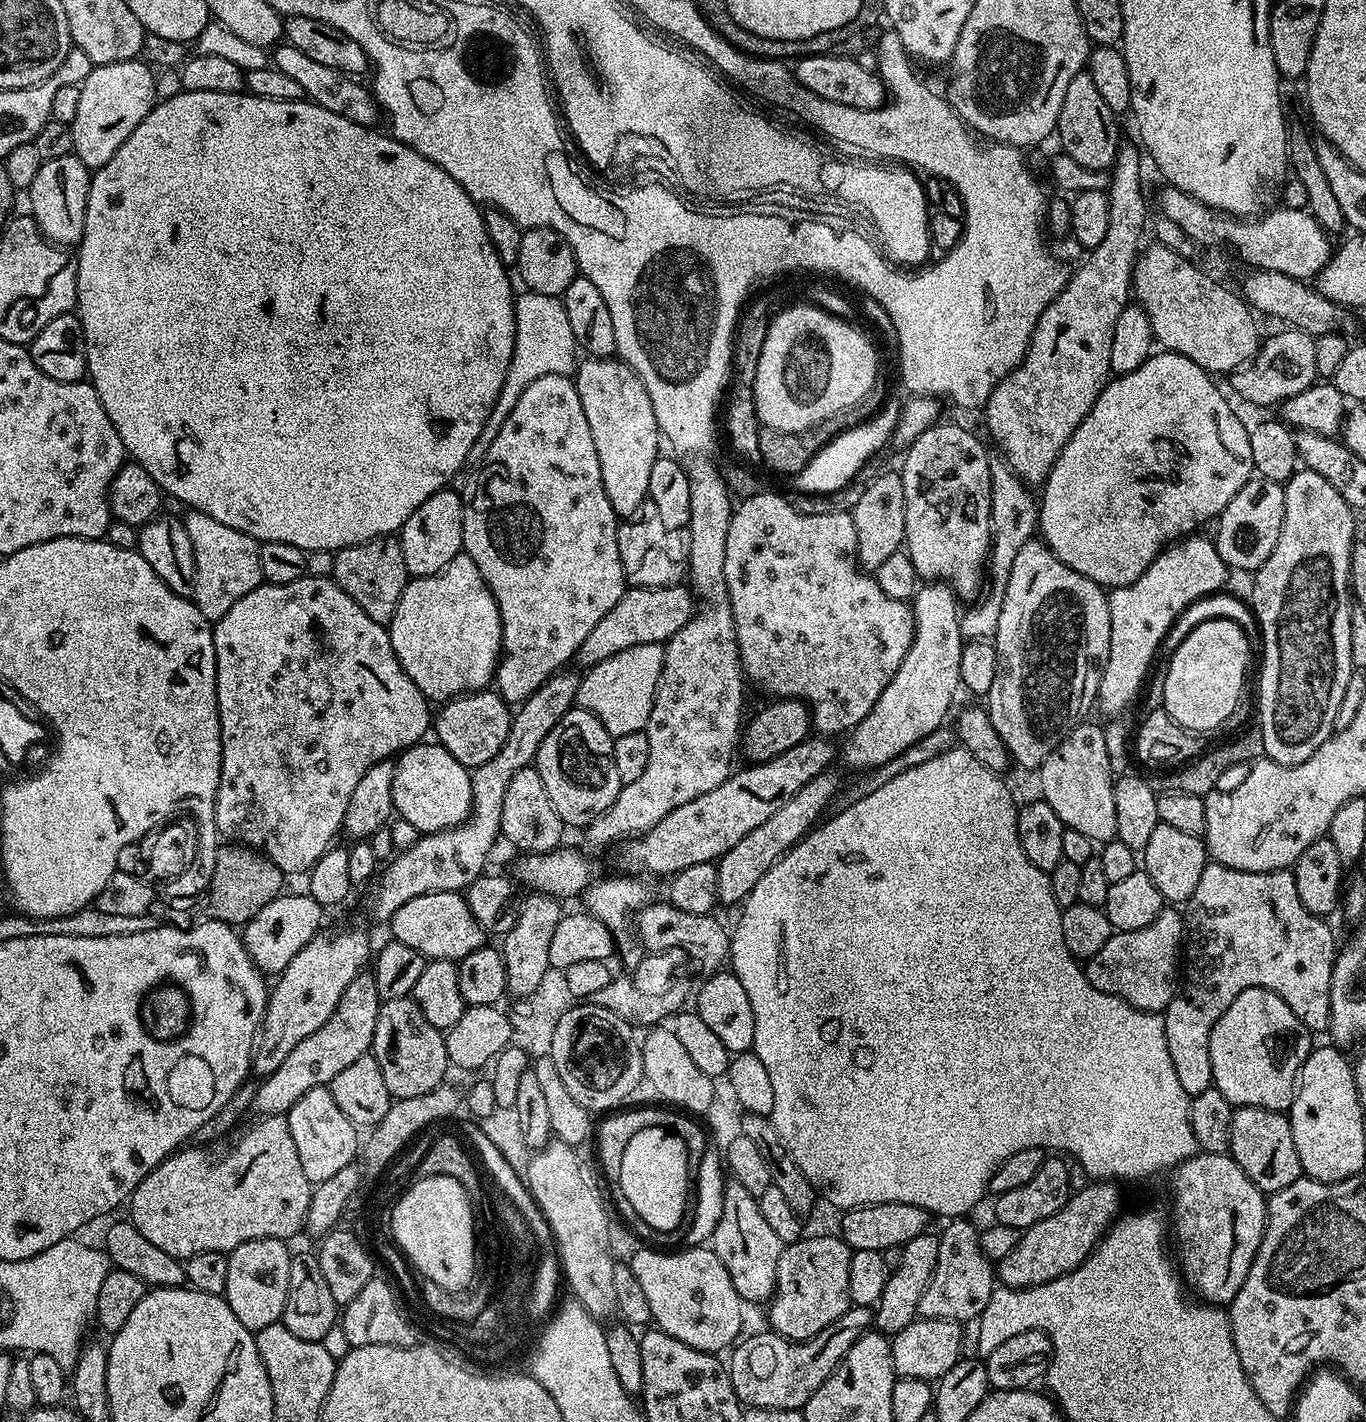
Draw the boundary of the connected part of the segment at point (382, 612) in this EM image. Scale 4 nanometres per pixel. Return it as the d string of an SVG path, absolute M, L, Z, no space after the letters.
M395 535L370 538L361 544L339 549L331 560L330 576L336 585L346 590L346 594L350 594L374 622L385 626L391 624L394 610L398 610L398 598L402 598L402 590L406 590L410 579L399 539Z

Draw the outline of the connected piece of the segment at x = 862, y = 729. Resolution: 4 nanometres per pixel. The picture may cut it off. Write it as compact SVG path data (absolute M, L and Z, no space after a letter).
M924 582L917 587L912 597L912 617L914 618L914 638L902 666L890 678L886 690L878 694L878 702L858 722L858 726L847 733L848 740L842 744L842 760L854 770L867 770L882 766L892 758L897 758L907 747L919 739L938 730L953 711L952 699L956 691L961 691L960 667L965 642L959 632L961 609L956 609L958 597L947 583Z

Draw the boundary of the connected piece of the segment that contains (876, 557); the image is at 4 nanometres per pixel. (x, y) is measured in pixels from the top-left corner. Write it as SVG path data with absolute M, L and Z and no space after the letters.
M884 472L872 481L867 481L862 490L862 498L858 498L858 506L852 508L851 514L854 534L858 534L856 559L859 567L869 574L875 574L878 566L882 566L882 562L886 562L890 554L905 547L906 490L900 472Z

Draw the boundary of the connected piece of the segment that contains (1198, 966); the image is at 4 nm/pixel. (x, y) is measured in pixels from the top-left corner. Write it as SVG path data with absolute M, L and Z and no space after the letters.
M1210 862L1202 870L1202 878L1199 880L1194 894L1190 894L1190 898L1186 901L1187 908L1188 912L1183 913L1186 929L1186 959L1182 964L1182 983L1179 985L1176 997L1168 1003L1168 1007L1164 1009L1162 1015L1166 1026L1166 1046L1170 1050L1170 1062L1174 1062L1174 1074L1178 1074L1178 1083L1191 1098L1202 1094L1202 1090L1213 1087L1212 1067L1210 1066L1210 1030L1214 1030L1214 1022L1218 1022L1218 1018L1222 1018L1222 1014L1226 1014L1230 1002L1234 1002L1234 998L1238 998L1238 994L1242 994L1242 990L1250 990L1251 988L1270 990L1274 994L1278 994L1278 998L1282 998L1282 1002L1286 1002L1286 1006L1290 1006L1290 1010L1294 1010L1294 1014L1298 1014L1298 1018L1308 1027L1309 1032L1319 1034L1319 1032L1327 1033L1329 1031L1330 982L1332 981L1338 943L1336 944L1336 936L1332 933L1331 926L1328 925L1329 921L1323 916L1310 914L1310 910L1306 910L1306 906L1302 906L1302 898L1298 898L1298 886L1294 886L1294 878L1291 871L1288 870L1247 872Z

